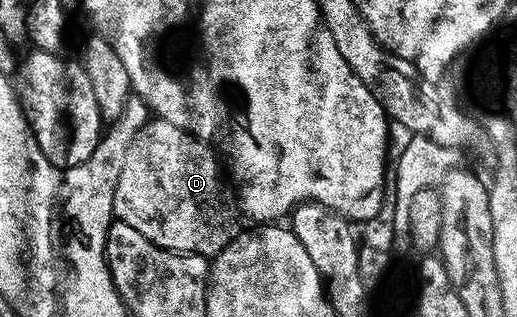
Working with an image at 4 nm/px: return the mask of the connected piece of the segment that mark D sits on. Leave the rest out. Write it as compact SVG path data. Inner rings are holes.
M150 119L133 142L125 169L121 173L119 197L123 205L129 208L130 215L134 217L132 220L140 226L144 236L154 237L158 246L170 251L180 251L182 254L216 255L226 249L237 238L237 234L242 232L243 225L237 222L238 194L229 193L230 182L227 177L225 182L221 165L209 148L206 142L183 131L183 127L175 127L175 123L160 119Z

